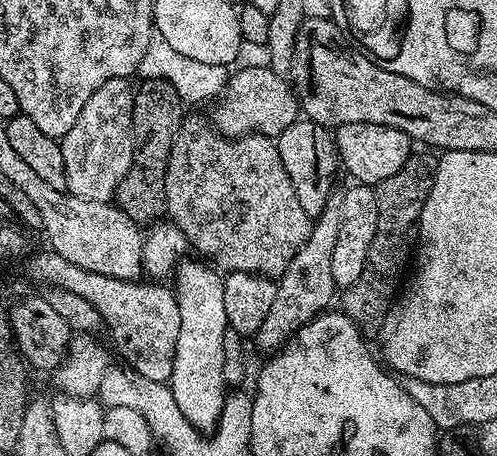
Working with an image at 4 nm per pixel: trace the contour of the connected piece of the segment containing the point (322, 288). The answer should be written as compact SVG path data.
M332 194L322 213L311 223L308 242L300 246L281 276L277 277L276 298L272 307L260 325L260 330L253 336L253 343L269 350L282 350L297 336L299 330L314 316L327 311L335 303L336 289L332 278L332 250L336 250L336 241L340 235L342 217L341 195Z

